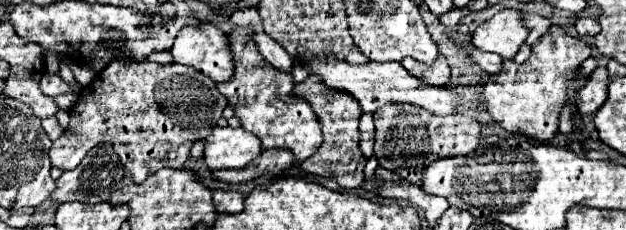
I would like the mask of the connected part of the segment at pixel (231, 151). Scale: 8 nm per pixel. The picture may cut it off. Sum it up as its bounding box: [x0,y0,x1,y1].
[204,128,260,170]

